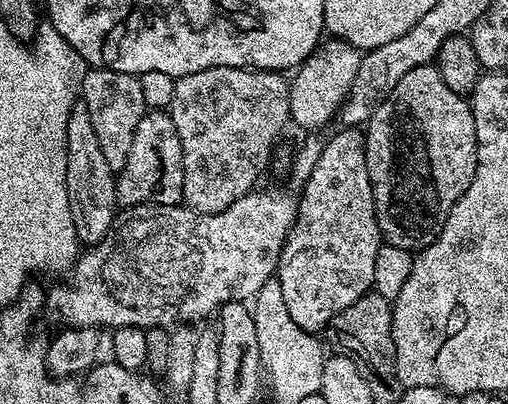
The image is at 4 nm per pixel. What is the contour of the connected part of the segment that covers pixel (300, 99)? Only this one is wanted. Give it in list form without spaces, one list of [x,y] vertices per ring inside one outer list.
[[[331,38],[323,42],[304,60],[301,67],[293,72],[294,79],[289,80],[290,85],[290,117],[296,124],[303,127],[303,132],[318,133],[326,122],[337,116],[338,110],[346,102],[346,95],[350,92],[352,81],[358,72],[362,55],[357,47]]]

